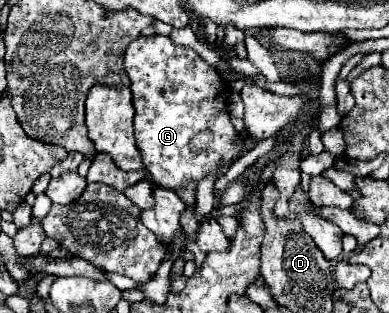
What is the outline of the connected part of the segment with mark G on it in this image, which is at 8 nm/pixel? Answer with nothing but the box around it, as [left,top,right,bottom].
[125,36,243,190]

